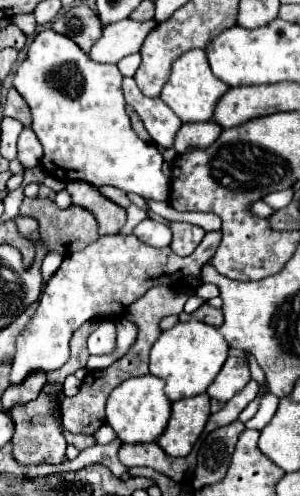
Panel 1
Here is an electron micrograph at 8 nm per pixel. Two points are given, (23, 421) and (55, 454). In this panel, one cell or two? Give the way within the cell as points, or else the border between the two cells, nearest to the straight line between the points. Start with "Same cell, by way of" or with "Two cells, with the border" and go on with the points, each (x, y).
Same cell, by way of (41, 437)

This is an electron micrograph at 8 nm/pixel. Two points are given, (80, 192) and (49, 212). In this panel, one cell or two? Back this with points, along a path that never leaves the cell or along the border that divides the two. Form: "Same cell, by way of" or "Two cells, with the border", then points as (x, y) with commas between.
Two cells, with the border (73, 204), (74, 206), (82, 207), (82, 210), (89, 211), (89, 213), (93, 215), (98, 225), (97, 233), (100, 236)

